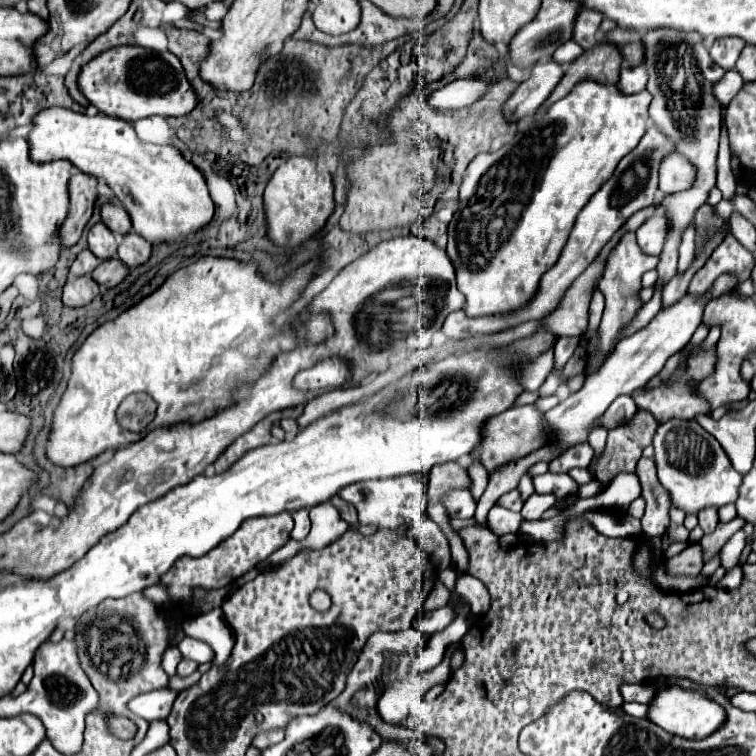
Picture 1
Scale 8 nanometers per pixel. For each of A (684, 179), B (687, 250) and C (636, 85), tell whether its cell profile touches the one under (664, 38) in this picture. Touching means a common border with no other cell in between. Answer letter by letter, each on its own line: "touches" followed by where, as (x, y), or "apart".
A: touches (694, 176)
B: touches (682, 233)
C: touches (647, 75)

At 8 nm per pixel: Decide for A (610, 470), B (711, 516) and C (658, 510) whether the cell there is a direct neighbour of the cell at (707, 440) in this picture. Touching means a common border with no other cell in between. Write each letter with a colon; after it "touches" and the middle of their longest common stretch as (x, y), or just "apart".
A: touches (655, 433)
B: touches (708, 506)
C: touches (660, 482)

